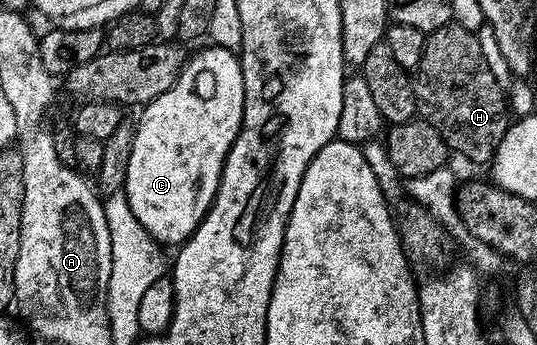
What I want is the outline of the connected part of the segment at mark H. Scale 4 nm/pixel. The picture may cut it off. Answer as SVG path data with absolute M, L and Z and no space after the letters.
M451 20L444 28L436 28L426 36L424 56L420 56L418 69L413 71L414 91L412 97L417 113L434 125L451 151L463 154L470 162L489 164L494 160L500 140L504 140L506 130L512 121L512 111L508 105L508 94L503 83L492 76L488 64L484 64L484 52L480 52L477 33Z

